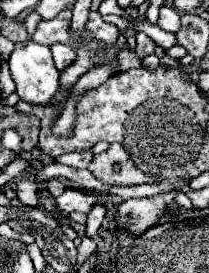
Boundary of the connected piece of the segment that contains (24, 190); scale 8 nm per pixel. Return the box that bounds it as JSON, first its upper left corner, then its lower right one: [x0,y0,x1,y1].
[16,178,38,206]

